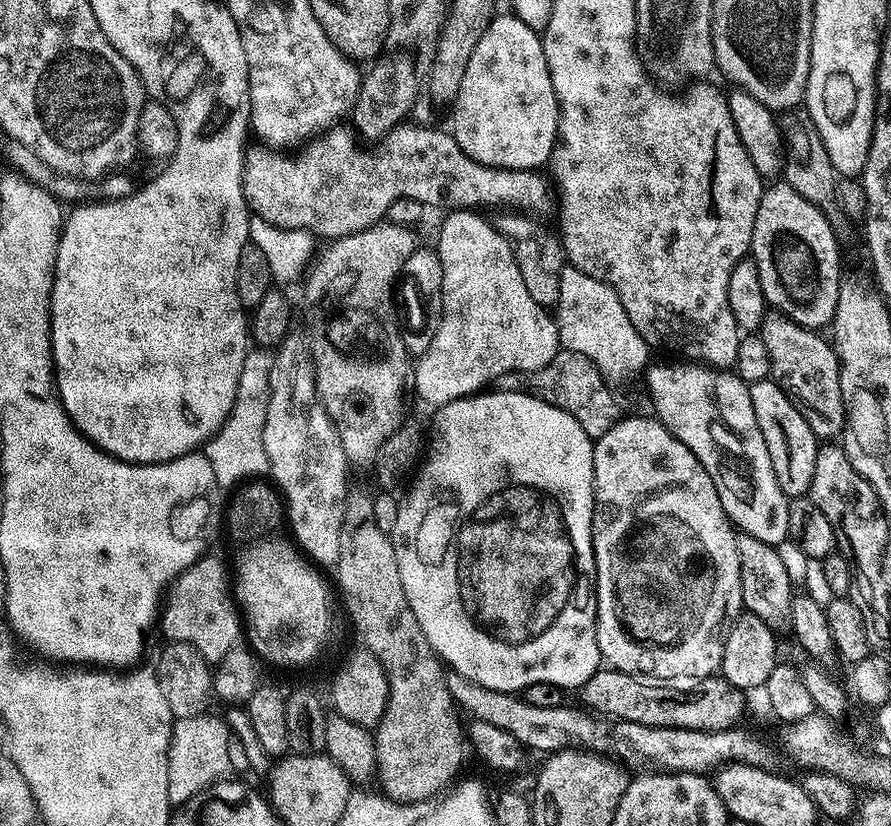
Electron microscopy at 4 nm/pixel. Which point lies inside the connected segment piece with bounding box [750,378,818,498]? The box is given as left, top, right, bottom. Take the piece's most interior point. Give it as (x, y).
(792, 445)

